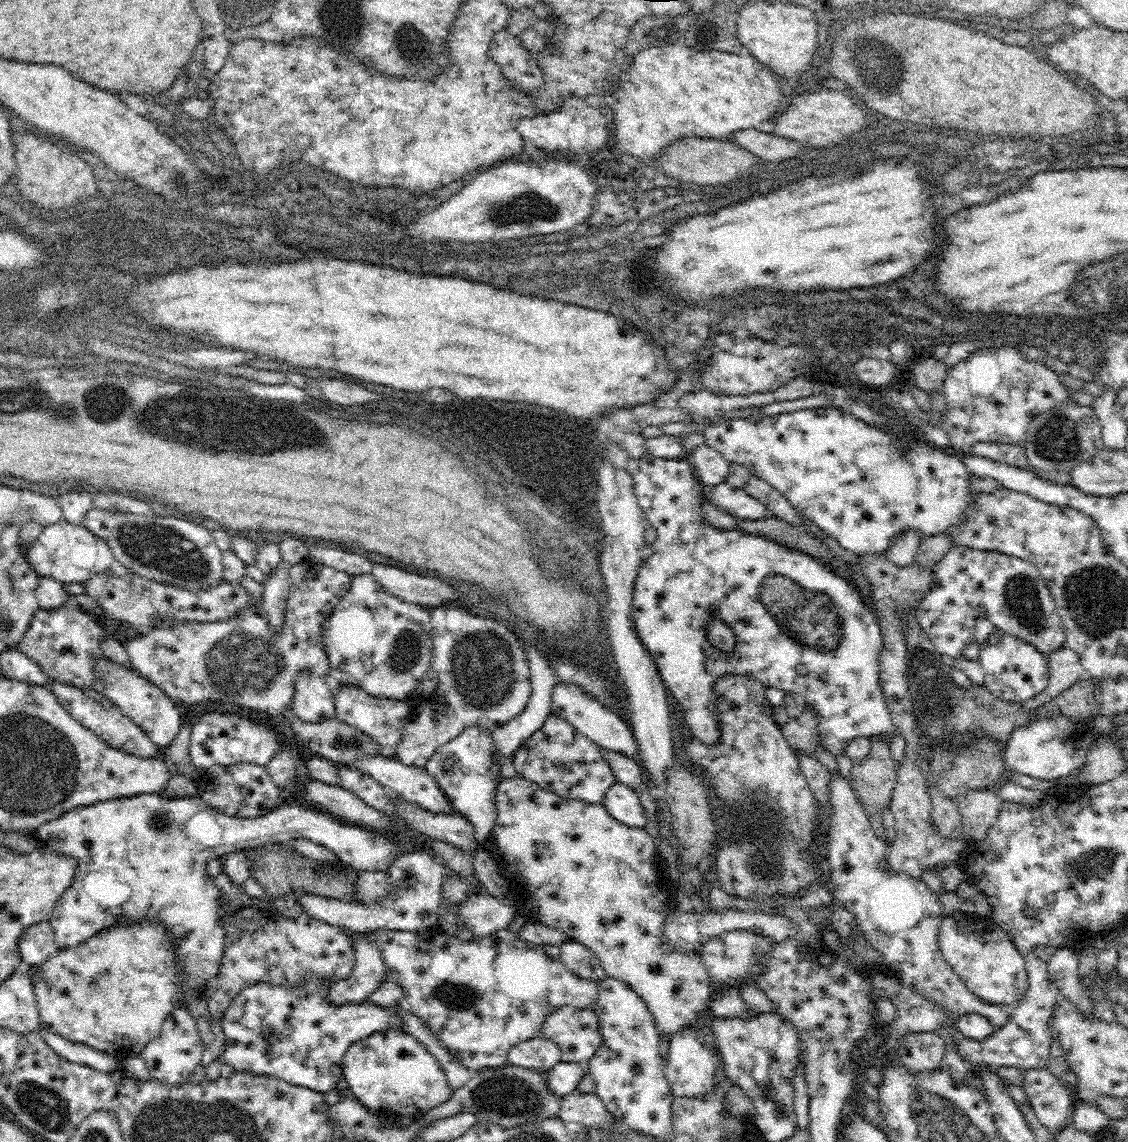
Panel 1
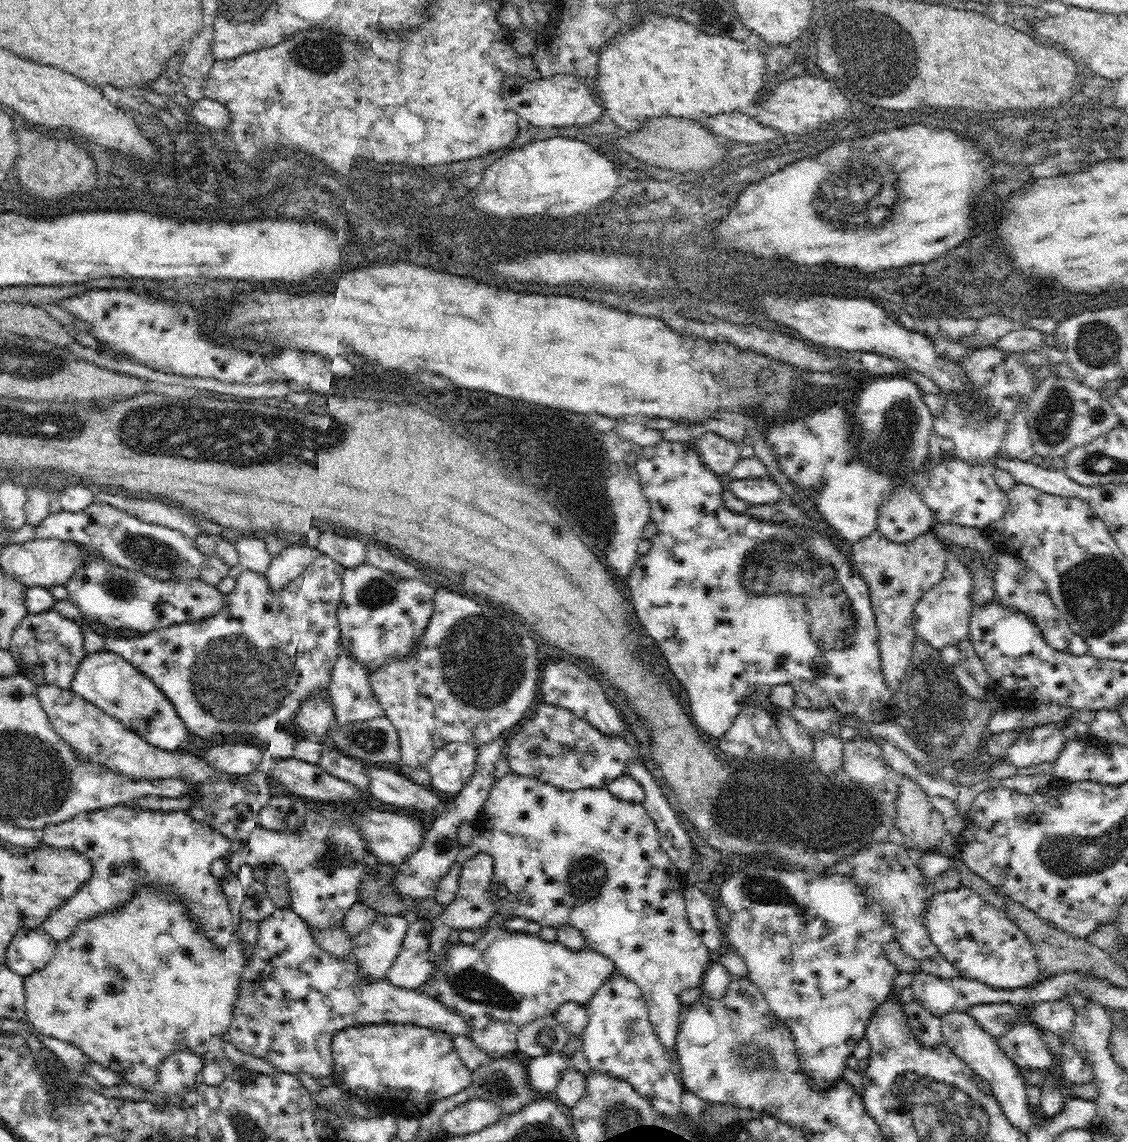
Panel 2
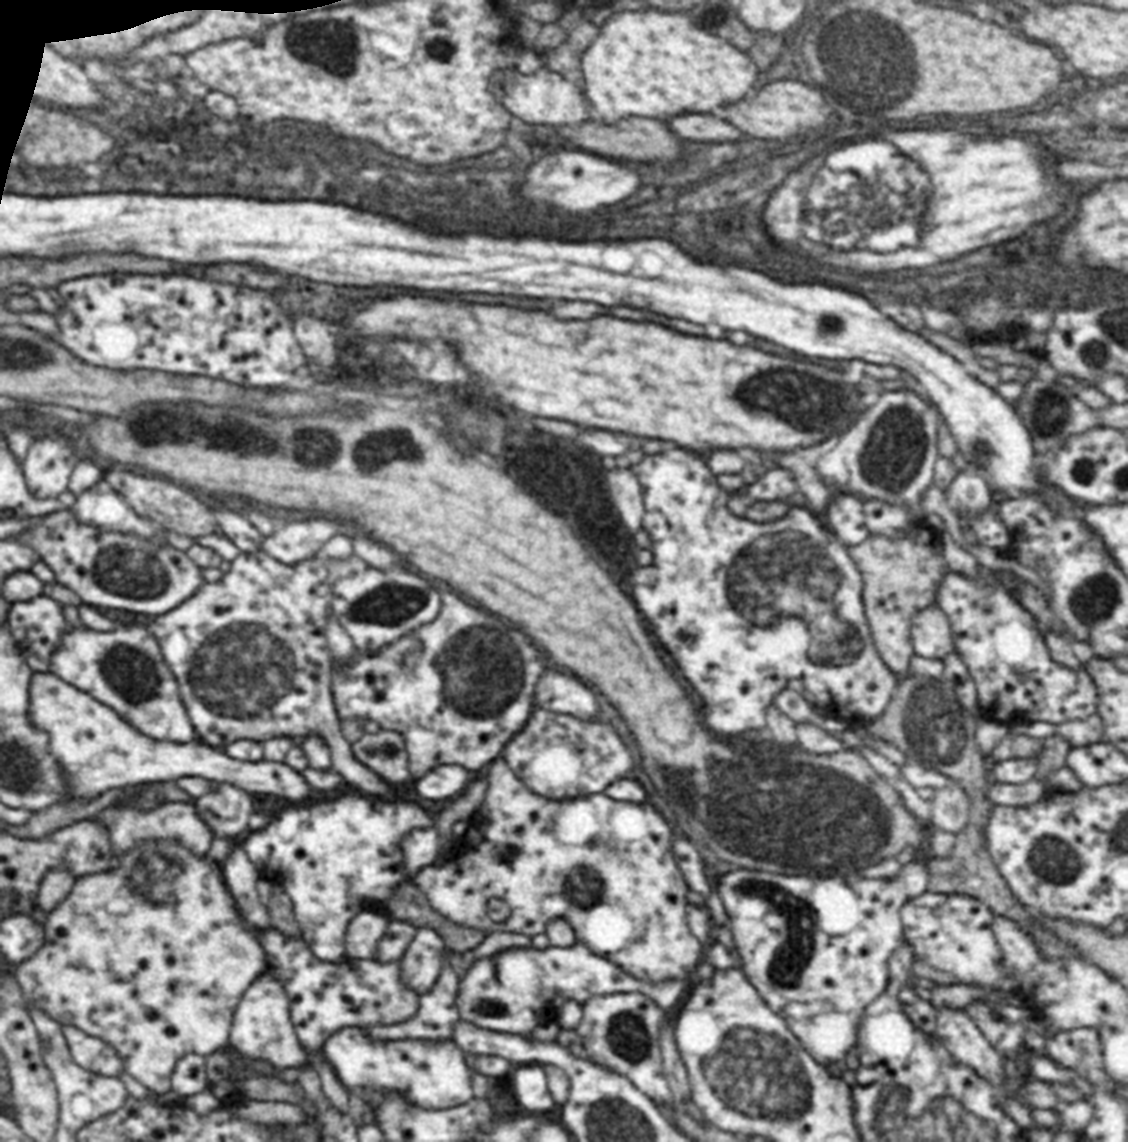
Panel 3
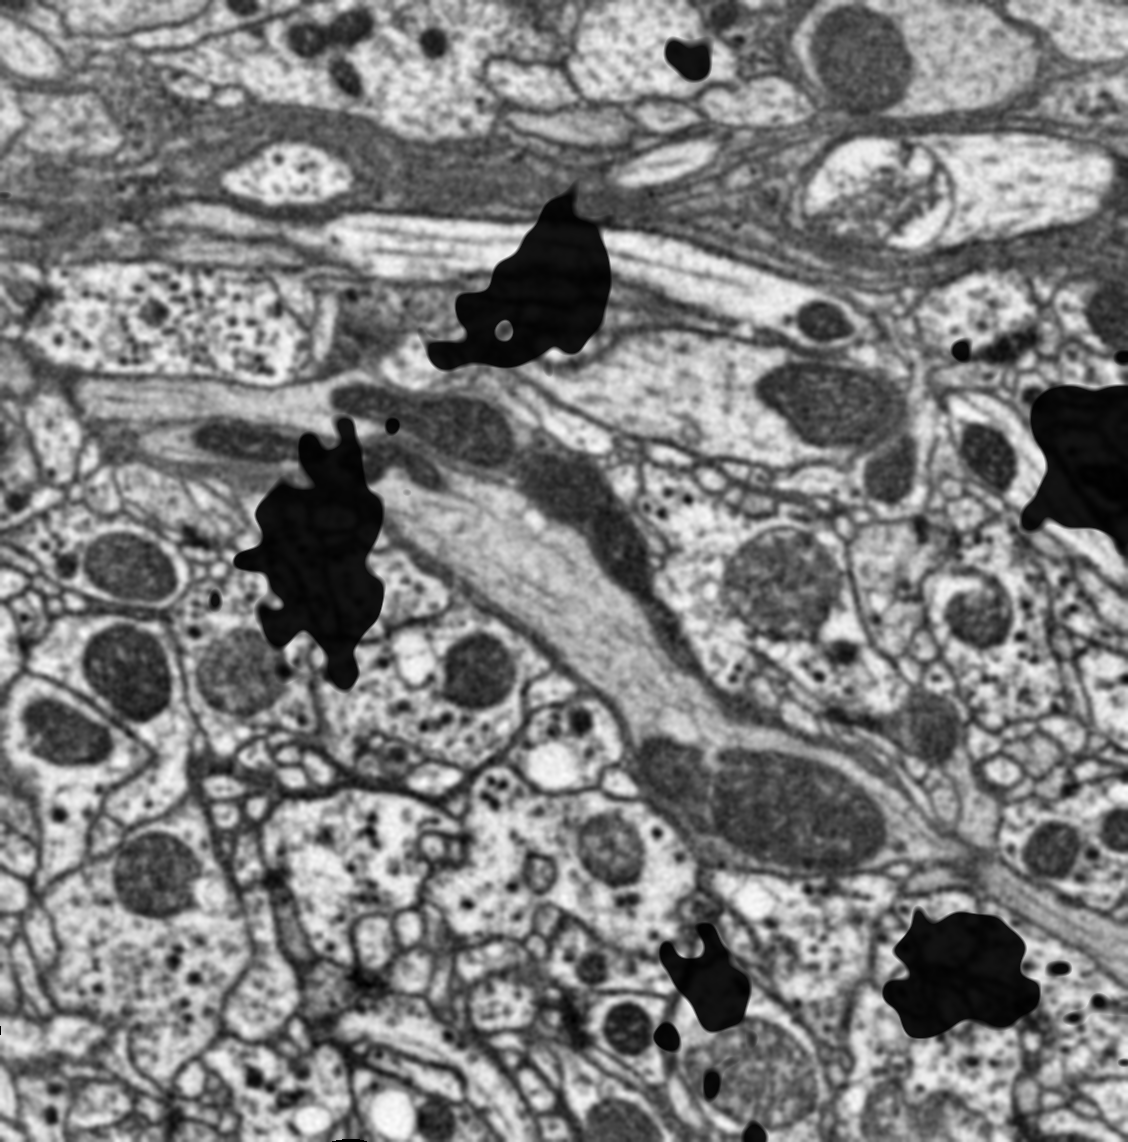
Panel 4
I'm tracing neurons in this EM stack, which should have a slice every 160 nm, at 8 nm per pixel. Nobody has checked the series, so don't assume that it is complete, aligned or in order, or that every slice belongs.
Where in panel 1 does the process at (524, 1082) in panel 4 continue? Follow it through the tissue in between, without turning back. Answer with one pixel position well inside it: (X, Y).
(563, 1079)

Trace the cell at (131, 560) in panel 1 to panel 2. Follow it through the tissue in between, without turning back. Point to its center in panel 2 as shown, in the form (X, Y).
(164, 553)

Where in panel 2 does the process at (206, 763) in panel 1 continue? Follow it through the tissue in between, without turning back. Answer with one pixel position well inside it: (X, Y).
(244, 758)

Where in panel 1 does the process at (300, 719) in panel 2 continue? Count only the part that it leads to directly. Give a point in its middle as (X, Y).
(313, 700)

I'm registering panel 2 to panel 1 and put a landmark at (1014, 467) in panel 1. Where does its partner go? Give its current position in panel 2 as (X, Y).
(1016, 458)

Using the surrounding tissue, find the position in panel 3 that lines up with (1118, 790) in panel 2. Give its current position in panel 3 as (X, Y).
(1116, 799)

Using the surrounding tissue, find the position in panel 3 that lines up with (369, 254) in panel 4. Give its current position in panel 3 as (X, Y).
(369, 254)

